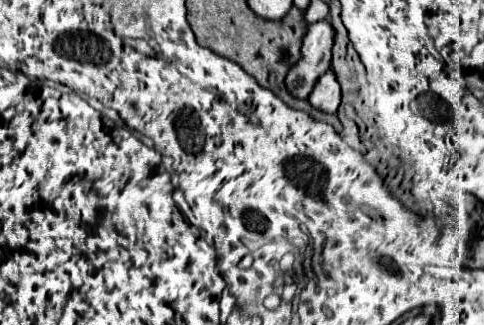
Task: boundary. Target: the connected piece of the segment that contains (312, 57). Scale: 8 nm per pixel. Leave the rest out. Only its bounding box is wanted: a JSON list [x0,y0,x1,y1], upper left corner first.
[284,21,334,99]

